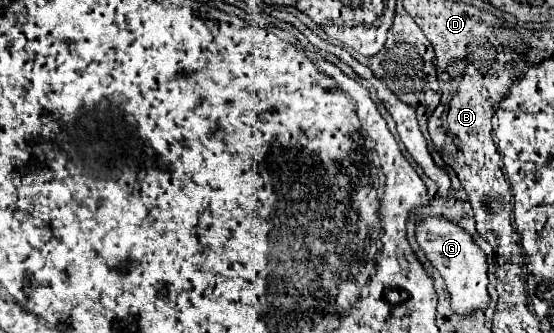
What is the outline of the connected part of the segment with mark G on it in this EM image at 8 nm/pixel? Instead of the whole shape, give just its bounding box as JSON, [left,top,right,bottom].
[416,217,490,315]

